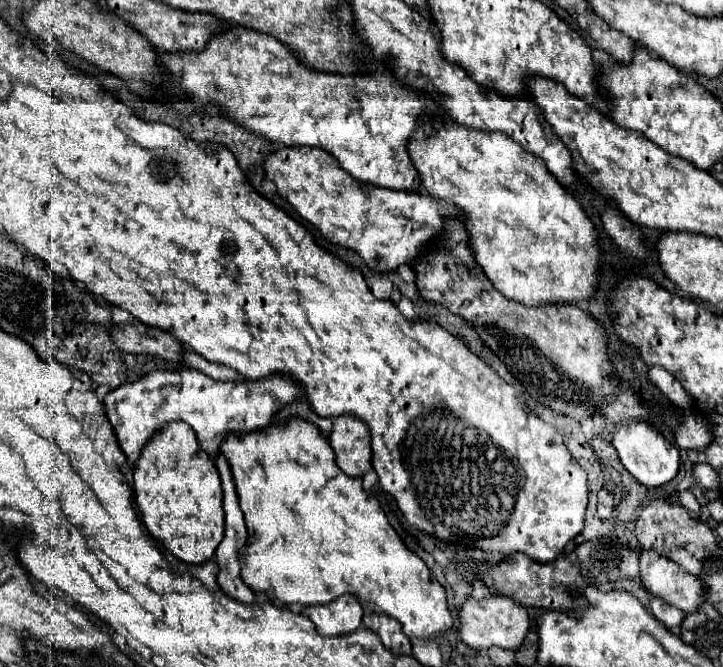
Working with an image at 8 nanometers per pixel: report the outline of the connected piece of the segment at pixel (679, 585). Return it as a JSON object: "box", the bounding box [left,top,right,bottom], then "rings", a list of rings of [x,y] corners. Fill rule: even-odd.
{"box":[638,551,704,613],"rings":[[[638,551],[640,555],[640,581],[664,603],[678,607],[684,613],[698,609],[704,601],[700,577],[686,573],[674,561],[658,555],[656,551]]]}

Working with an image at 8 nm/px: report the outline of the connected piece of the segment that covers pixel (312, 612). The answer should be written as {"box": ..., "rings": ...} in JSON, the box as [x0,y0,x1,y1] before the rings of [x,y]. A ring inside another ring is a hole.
{"box":[302,595,364,637],"rings":[[[342,595],[326,605],[304,607],[302,613],[312,619],[320,635],[336,637],[354,633],[362,625],[364,609],[358,599],[354,599],[354,595]]]}

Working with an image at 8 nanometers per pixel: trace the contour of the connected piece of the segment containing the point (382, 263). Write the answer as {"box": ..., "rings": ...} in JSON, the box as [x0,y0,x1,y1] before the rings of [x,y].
{"box":[264,147,458,273],"rings":[[[316,147],[274,149],[264,159],[264,173],[266,173],[266,179],[270,179],[276,185],[278,195],[284,201],[288,201],[302,219],[312,223],[320,231],[322,237],[326,237],[330,243],[334,243],[338,247],[352,249],[354,253],[358,253],[364,259],[364,263],[370,269],[374,269],[378,273],[394,271],[402,263],[410,265],[414,261],[414,257],[418,257],[420,253],[426,251],[426,243],[430,243],[430,239],[442,231],[442,227],[444,227],[442,217],[458,217],[458,211],[454,211],[454,205],[450,207],[450,203],[434,199],[428,193],[414,195],[414,193],[406,193],[406,191],[394,191],[394,189],[384,189],[384,187],[356,181],[346,171],[342,171],[342,167],[338,165],[338,161],[332,155],[328,155],[326,151],[316,149]]]}

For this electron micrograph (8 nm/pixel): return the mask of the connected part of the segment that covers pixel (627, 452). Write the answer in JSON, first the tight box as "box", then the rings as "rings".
{"box":[612,421,680,489],"rings":[[[640,421],[640,423],[630,423],[630,425],[622,425],[620,429],[616,429],[614,437],[612,437],[612,445],[616,447],[622,465],[648,489],[660,487],[664,483],[668,483],[670,479],[674,479],[678,475],[678,467],[680,467],[680,451],[676,449],[676,445],[672,445],[662,433],[658,433],[650,423]]]}

